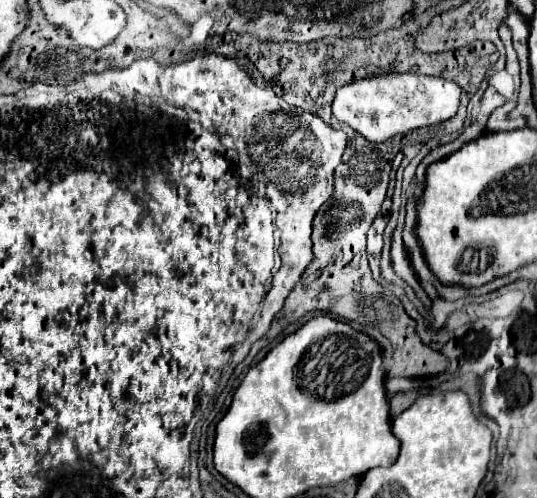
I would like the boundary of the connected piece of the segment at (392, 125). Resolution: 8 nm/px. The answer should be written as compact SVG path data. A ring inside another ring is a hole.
M389 73L359 79L351 85L337 89L333 99L333 115L361 133L371 143L381 143L397 133L407 133L421 127L443 123L457 115L461 87L455 81L429 75Z

